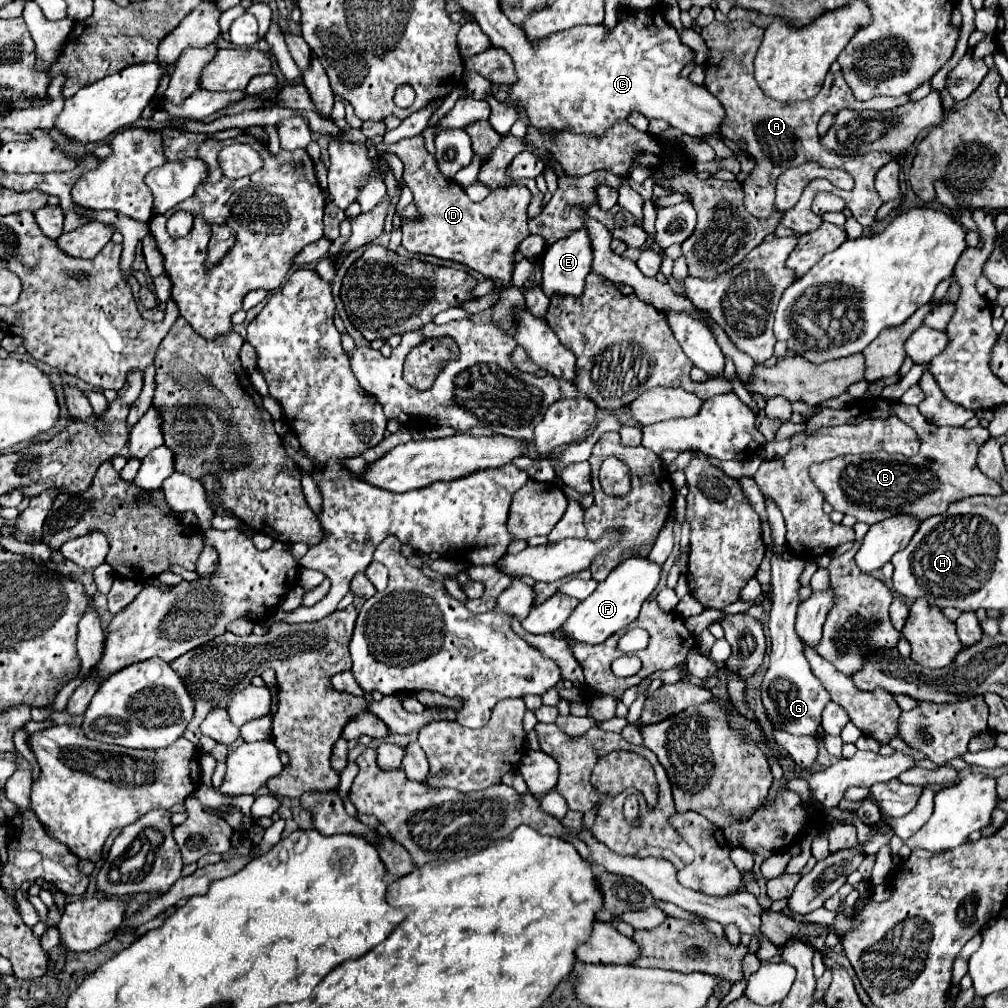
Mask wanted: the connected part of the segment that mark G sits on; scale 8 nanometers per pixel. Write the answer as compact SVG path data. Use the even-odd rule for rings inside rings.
M764 523L762 525L762 539L764 539L764 543L766 543L766 548L772 552L772 581L770 581L770 587L772 587L772 593L770 593L770 599L772 599L772 611L770 611L770 639L772 639L772 647L770 647L770 665L768 665L768 671L766 671L766 677L764 677L764 683L762 683L762 703L764 703L764 709L766 709L766 713L768 713L768 717L774 721L774 723L778 723L780 725L780 729L784 729L784 731L788 731L788 733L792 733L792 735L816 735L818 733L818 727L820 727L820 713L822 713L822 709L824 709L824 705L830 701L830 697L828 697L828 691L824 689L824 685L812 675L812 671L810 671L810 665L808 665L808 661L806 661L806 657L804 657L804 653L802 653L802 643L800 643L800 639L796 637L796 631L794 631L794 619L796 619L796 609L798 609L798 605L800 605L800 595L798 595L798 591L802 589L802 585L800 585L800 575L802 575L802 571L804 571L805 560L804 559L792 559L792 561L784 561L784 559L778 559L776 555L774 555L774 551L772 551L772 536L771 536L771 527L768 523Z

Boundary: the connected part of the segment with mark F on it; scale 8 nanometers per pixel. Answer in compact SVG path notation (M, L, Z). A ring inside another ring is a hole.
M634 557L634 559L620 563L616 569L610 571L610 575L604 581L600 581L598 589L588 599L580 601L576 611L564 623L562 631L572 641L582 641L582 643L590 643L590 645L598 645L598 643L606 641L612 633L628 627L628 623L632 623L638 617L640 605L658 587L660 577L662 577L662 565L650 561L648 557L644 557L644 559Z

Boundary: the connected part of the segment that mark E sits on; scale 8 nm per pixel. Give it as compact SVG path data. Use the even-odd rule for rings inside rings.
M580 227L572 231L564 241L556 241L556 245L550 245L542 257L542 287L544 293L550 297L552 293L560 295L582 295L584 279L592 271L592 239L588 237L588 229Z

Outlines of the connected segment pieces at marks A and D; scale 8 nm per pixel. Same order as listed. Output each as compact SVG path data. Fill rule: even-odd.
M714 21L702 29L702 37L704 37L706 45L710 47L708 57L720 57L720 61L706 65L706 81L704 81L704 87L712 95L718 97L718 101L722 103L722 107L726 111L726 117L720 125L720 135L724 139L738 143L744 153L748 153L756 159L756 169L742 183L744 193L746 193L746 199L744 199L746 209L754 217L768 219L776 211L774 189L776 189L778 175L782 175L786 169L796 167L800 163L816 161L822 167L838 167L838 169L848 171L856 183L852 193L834 187L828 180L813 180L803 191L798 203L792 209L784 211L784 217L780 223L788 229L794 229L798 235L812 233L814 229L818 229L820 217L812 213L811 205L820 191L827 191L844 199L846 207L852 211L854 219L862 227L870 227L874 223L874 215L876 215L878 207L882 205L882 201L878 199L878 195L874 191L874 177L876 177L878 169L882 169L882 165L886 165L888 161L898 161L898 157L892 153L876 153L876 151L870 151L864 155L854 155L854 157L836 155L830 149L826 149L820 143L820 139L814 139L814 135L818 133L816 127L824 113L836 115L842 109L854 109L854 111L858 111L858 109L876 109L876 111L894 109L898 105L904 105L908 101L908 95L900 95L900 97L882 95L882 97L874 97L864 103L856 101L851 89L848 89L842 73L838 71L838 73L828 73L820 93L804 103L774 101L762 93L762 89L758 87L758 83L754 79L754 57L762 43L762 35L764 35L764 29L760 29L748 21L728 21L728 23Z
M424 137L402 139L394 145L378 145L378 149L396 153L404 161L404 169L410 169L404 181L414 195L412 203L416 205L420 217L416 221L402 219L402 247L410 253L424 253L464 263L470 269L482 273L484 277L496 279L496 289L508 287L508 291L502 293L498 305L492 311L494 323L504 327L512 335L512 309L524 305L522 289L510 287L512 253L526 237L532 235L526 215L530 191L526 187L512 185L506 189L496 189L484 201L474 203L456 181L440 173L434 157L424 149Z

